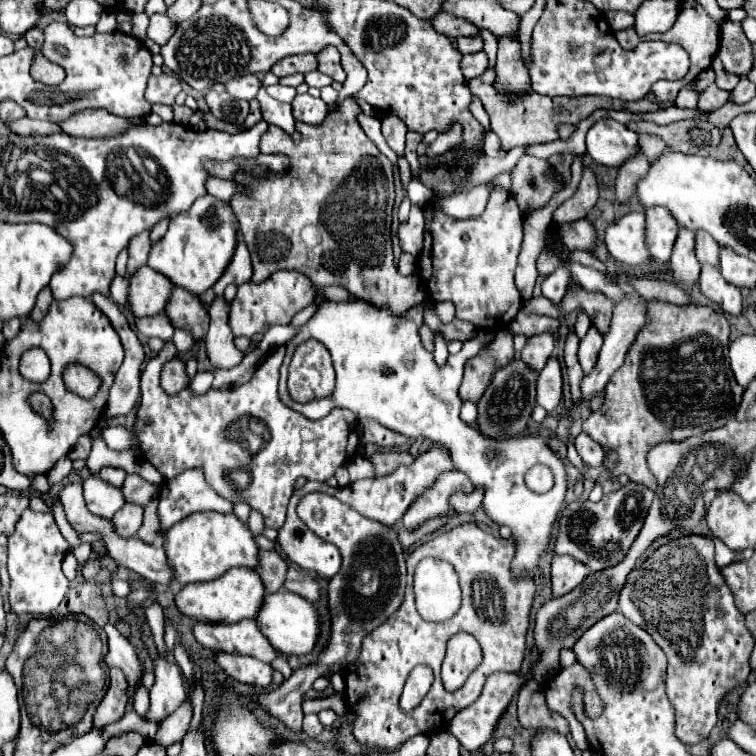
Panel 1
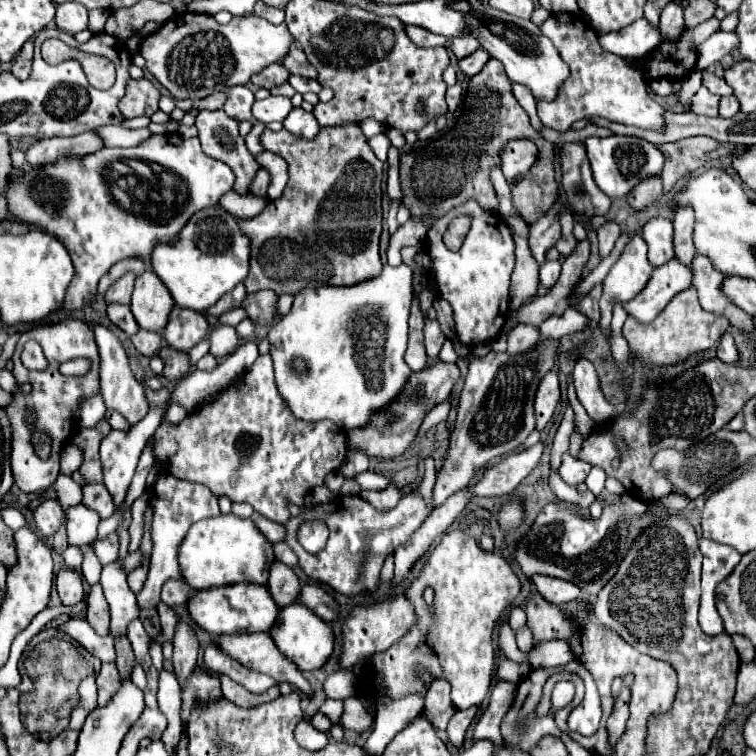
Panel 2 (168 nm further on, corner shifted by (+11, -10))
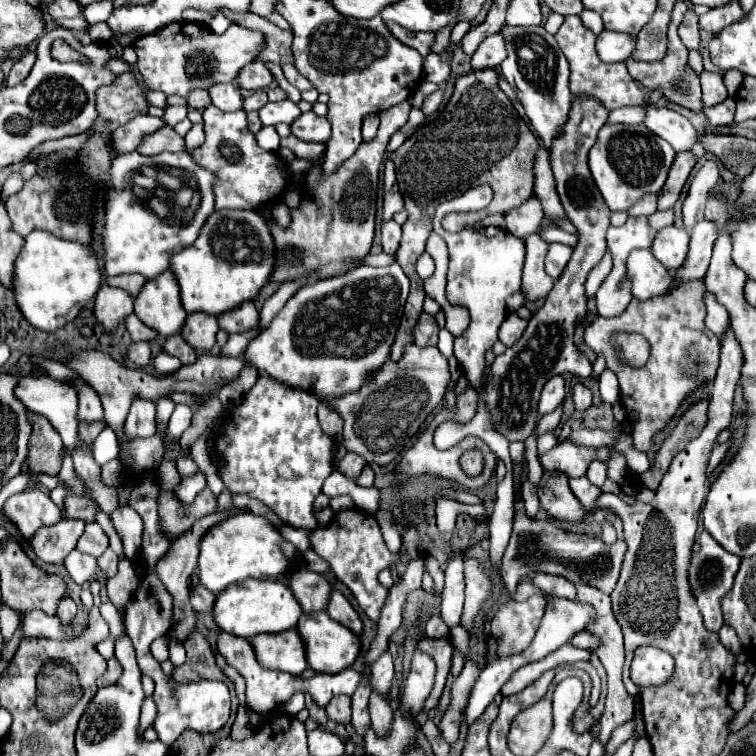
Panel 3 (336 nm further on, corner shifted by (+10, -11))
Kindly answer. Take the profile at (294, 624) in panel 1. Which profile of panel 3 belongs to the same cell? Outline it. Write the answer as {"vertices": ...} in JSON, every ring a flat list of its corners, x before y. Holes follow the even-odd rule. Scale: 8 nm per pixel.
{"vertices":[[326,611,320,613,304,613,300,623,298,623,298,631,302,635,302,639,306,639,306,657,308,657,308,665,318,671,318,673,340,673,344,669,348,669,360,655,362,645,360,645,360,637,356,637,350,629,346,629,344,625,336,623,334,619,330,619,330,615]]}

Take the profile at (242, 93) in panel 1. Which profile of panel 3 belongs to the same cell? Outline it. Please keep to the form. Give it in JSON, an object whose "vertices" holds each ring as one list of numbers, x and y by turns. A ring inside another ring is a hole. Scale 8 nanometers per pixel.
{"vertices":[[202,89,190,91,188,97,186,97,186,101,188,101,188,107,198,109,198,111,202,111,202,109,206,109,206,107,210,105,210,97,208,97,206,91,202,91]]}

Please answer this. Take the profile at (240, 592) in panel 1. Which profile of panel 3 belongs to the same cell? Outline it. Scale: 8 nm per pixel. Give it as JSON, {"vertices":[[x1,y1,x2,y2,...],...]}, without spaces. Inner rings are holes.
{"vertices":[[244,579,228,585,214,603,214,619,222,631,250,639,260,633,282,633,294,629,302,617,302,607,284,581,270,579],[254,633,254,635,250,635]]}

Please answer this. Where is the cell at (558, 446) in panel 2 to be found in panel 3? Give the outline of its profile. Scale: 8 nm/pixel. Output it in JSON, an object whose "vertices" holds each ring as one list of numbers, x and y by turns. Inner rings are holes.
{"vertices":[[546,471,542,475,542,481,538,485,538,497,542,509,554,519,580,523,586,517,582,503,578,503,568,487,566,475,560,471]]}

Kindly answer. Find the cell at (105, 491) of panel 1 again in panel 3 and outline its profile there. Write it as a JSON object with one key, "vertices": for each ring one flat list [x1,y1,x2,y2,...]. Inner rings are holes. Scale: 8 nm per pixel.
{"vertices":[[62,519,56,525,38,529,28,539,28,543,42,561,46,561,46,563,62,563,66,559,66,555,76,547,76,541,82,535,84,527,86,525,82,521]]}

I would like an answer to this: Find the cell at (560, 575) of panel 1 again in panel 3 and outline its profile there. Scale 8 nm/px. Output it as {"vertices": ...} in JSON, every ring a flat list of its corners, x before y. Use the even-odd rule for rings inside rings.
{"vertices":[[536,573,532,579,532,585,542,589,548,595,562,595,566,599,576,599,576,587,558,575,546,575,546,573]]}

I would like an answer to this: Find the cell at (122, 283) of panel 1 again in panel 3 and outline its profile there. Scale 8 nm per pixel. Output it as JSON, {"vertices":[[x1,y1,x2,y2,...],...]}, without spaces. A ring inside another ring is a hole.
{"vertices":[[136,315,126,317,126,329,130,331,132,341,154,341,158,337,158,333,154,329,150,331,150,327,146,327]]}

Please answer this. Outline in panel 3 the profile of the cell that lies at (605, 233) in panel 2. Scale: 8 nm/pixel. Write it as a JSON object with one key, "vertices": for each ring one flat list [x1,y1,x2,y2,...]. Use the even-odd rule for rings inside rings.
{"vertices":[[606,253,602,263,598,263,598,267,594,267,590,273,588,273,588,279,584,283,584,289,586,289,586,299,592,299,598,291,598,287,602,285,602,281,608,277,608,273,612,271,612,257]]}

